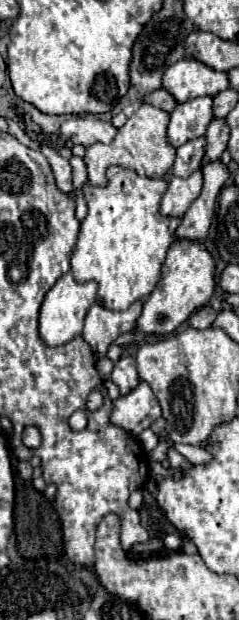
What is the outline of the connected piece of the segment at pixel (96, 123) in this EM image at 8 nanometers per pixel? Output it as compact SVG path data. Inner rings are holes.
M68 115L67 121L63 121L61 125L61 133L73 143L89 147L97 141L111 143L117 135L117 129L113 127L113 123L102 121L96 115Z

